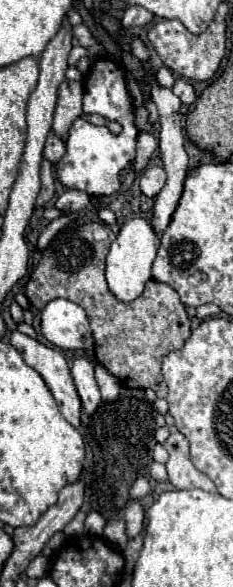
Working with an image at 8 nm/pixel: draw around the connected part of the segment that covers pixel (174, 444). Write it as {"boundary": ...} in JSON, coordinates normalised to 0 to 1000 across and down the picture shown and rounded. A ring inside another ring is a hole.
{"boundary":[[[734,733],[734,743],[708,750],[708,767],[725,770],[725,784],[717,784],[717,807],[725,807],[725,821],[760,831],[760,835],[803,835],[803,831],[863,831],[880,838],[931,838],[923,825],[863,807],[811,780],[811,756],[794,750],[794,743],[760,733]]]}

